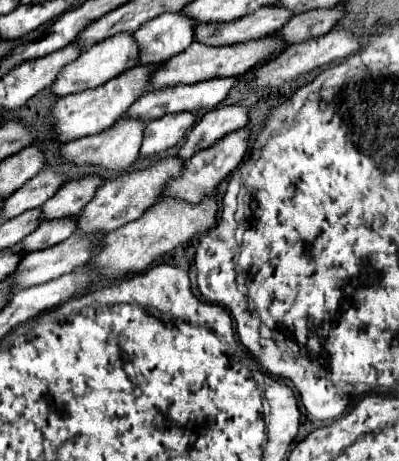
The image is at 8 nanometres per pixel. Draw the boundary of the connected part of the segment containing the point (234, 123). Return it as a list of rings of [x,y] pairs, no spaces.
[[[232,104],[232,106],[218,106],[210,112],[206,112],[196,126],[186,136],[184,146],[178,150],[178,156],[182,160],[192,158],[198,150],[208,148],[216,140],[220,140],[224,134],[234,132],[242,128],[248,122],[248,108],[244,104]]]

